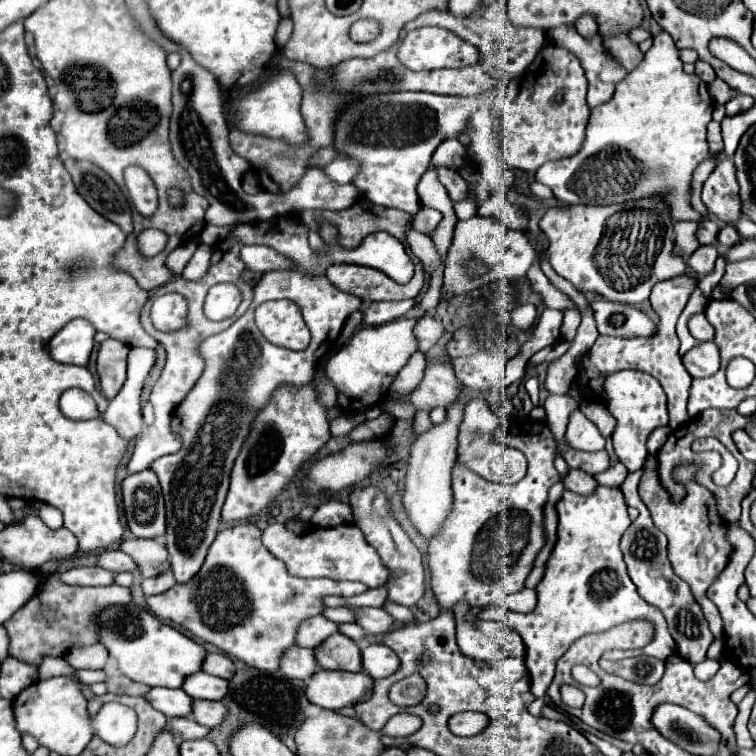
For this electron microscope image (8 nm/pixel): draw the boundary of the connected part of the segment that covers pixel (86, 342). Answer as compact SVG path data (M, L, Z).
M74 319L48 341L52 359L68 365L86 365L94 347L94 335L96 329L92 323Z

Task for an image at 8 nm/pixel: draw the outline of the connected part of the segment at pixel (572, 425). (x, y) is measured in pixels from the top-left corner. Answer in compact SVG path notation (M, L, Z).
M580 409L572 411L566 430L566 441L574 449L582 451L600 451L604 449L604 437L596 429L594 423L590 423Z

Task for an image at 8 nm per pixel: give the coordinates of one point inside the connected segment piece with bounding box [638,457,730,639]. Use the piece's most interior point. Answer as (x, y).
(696, 548)

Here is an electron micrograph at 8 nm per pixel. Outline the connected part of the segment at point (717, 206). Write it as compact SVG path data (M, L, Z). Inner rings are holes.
M720 159L716 169L704 183L702 201L712 215L724 225L734 223L740 217L740 197L736 183L736 169L730 159Z

